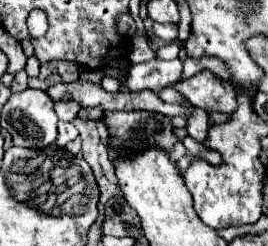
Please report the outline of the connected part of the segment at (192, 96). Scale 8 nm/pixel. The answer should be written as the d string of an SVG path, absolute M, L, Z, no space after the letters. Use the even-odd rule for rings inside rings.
M200 71L190 79L178 81L174 85L178 93L182 93L194 107L204 111L222 111L232 113L236 109L236 93L230 83L212 75L212 71Z

